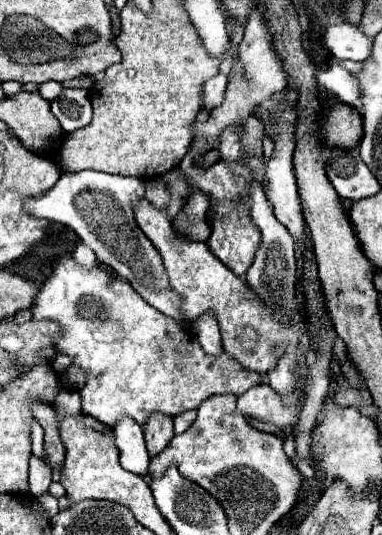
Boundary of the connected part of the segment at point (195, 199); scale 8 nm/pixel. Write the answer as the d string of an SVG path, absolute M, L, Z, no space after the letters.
M193 192L187 198L181 212L173 218L175 234L187 234L187 238L195 238L195 242L205 242L211 234L211 228L205 218L207 208L209 208L209 200L203 194Z

